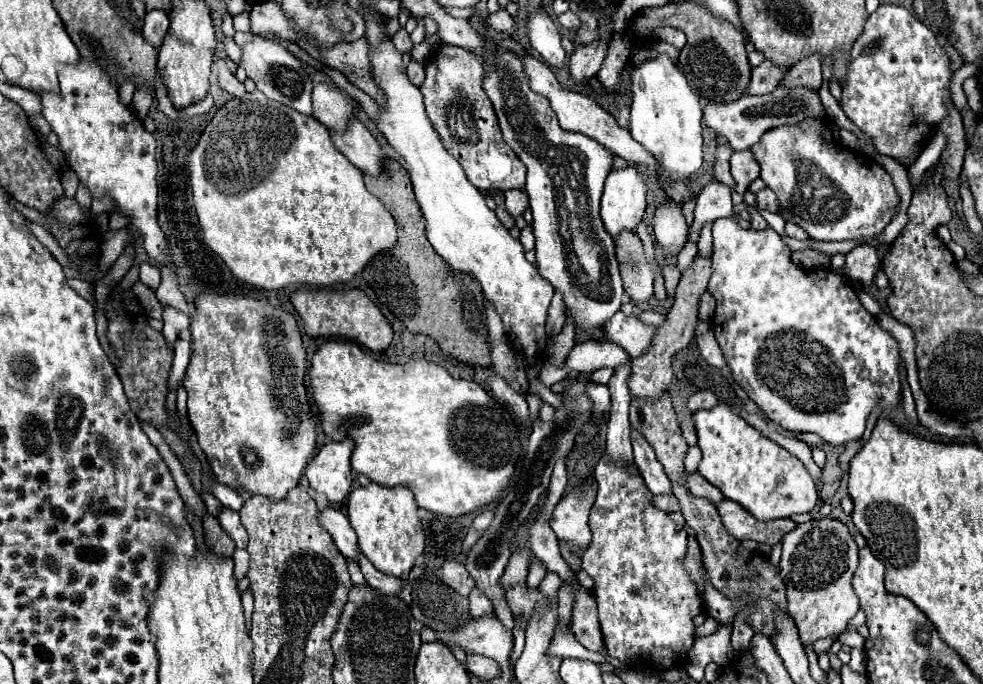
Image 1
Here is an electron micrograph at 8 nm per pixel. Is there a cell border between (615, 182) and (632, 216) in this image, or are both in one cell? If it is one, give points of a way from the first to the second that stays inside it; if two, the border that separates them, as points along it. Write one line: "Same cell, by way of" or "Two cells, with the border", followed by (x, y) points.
Same cell, by way of (627, 196)

